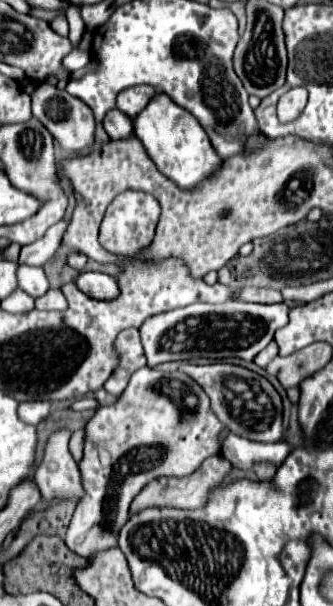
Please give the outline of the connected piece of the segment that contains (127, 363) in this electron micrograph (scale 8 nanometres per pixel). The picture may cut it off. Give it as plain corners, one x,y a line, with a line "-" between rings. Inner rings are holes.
131,328
131,330
123,330
115,344
113,344
117,356
119,356
119,364
115,368
115,372
109,376
109,380
105,382
105,390
109,394
115,394
119,396
125,388
127,388
127,382
131,378
131,374
139,368
145,366
145,356
143,356
143,346
141,346
141,340
139,340
139,332
137,328

